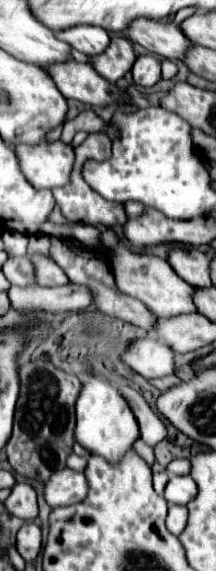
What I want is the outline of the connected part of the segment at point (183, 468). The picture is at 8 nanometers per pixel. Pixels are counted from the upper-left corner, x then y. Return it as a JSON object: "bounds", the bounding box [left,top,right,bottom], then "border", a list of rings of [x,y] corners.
{"bounds":[167,460,189,476],"border":[[[173,460],[173,462],[169,462],[169,466],[167,466],[167,472],[171,474],[171,476],[183,476],[183,474],[189,474],[189,460]]]}

